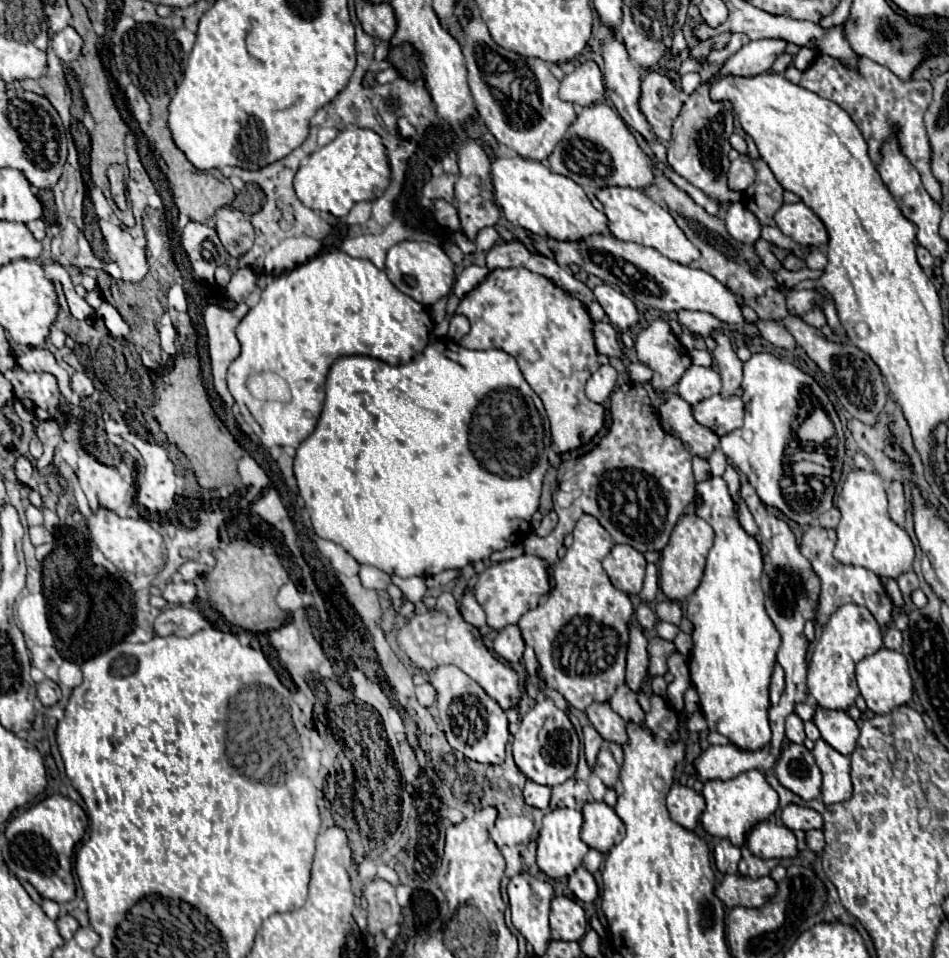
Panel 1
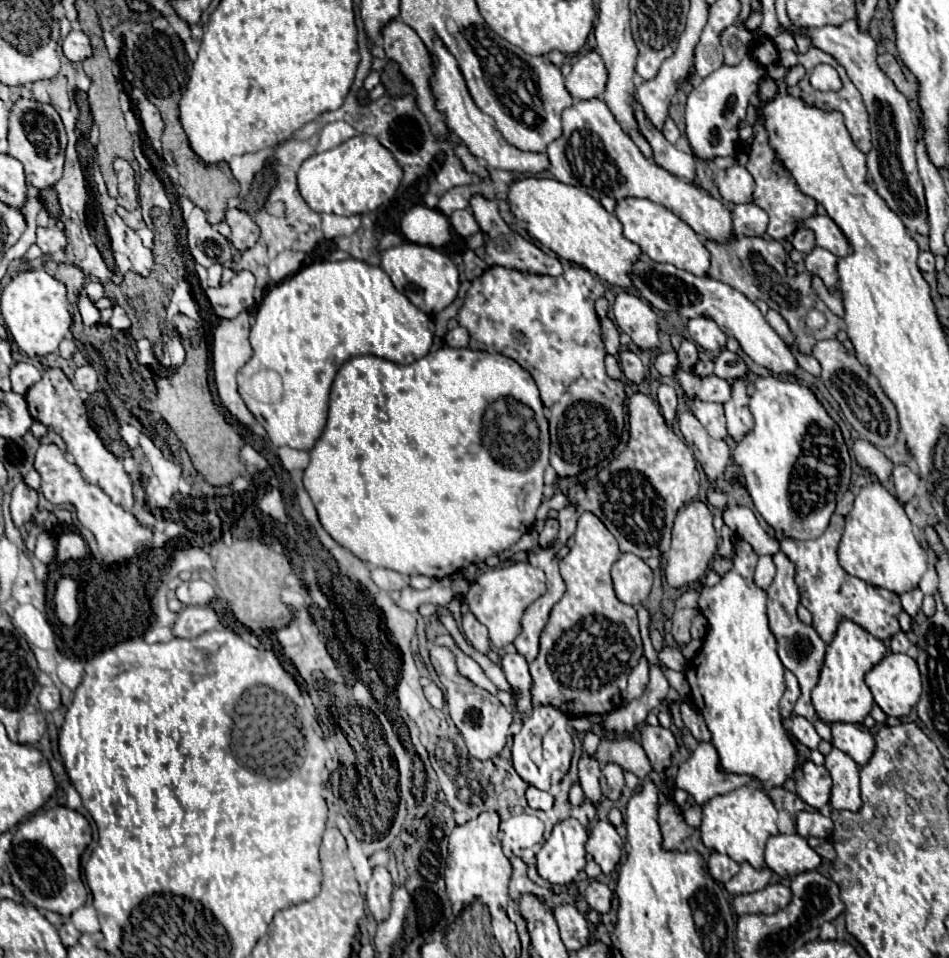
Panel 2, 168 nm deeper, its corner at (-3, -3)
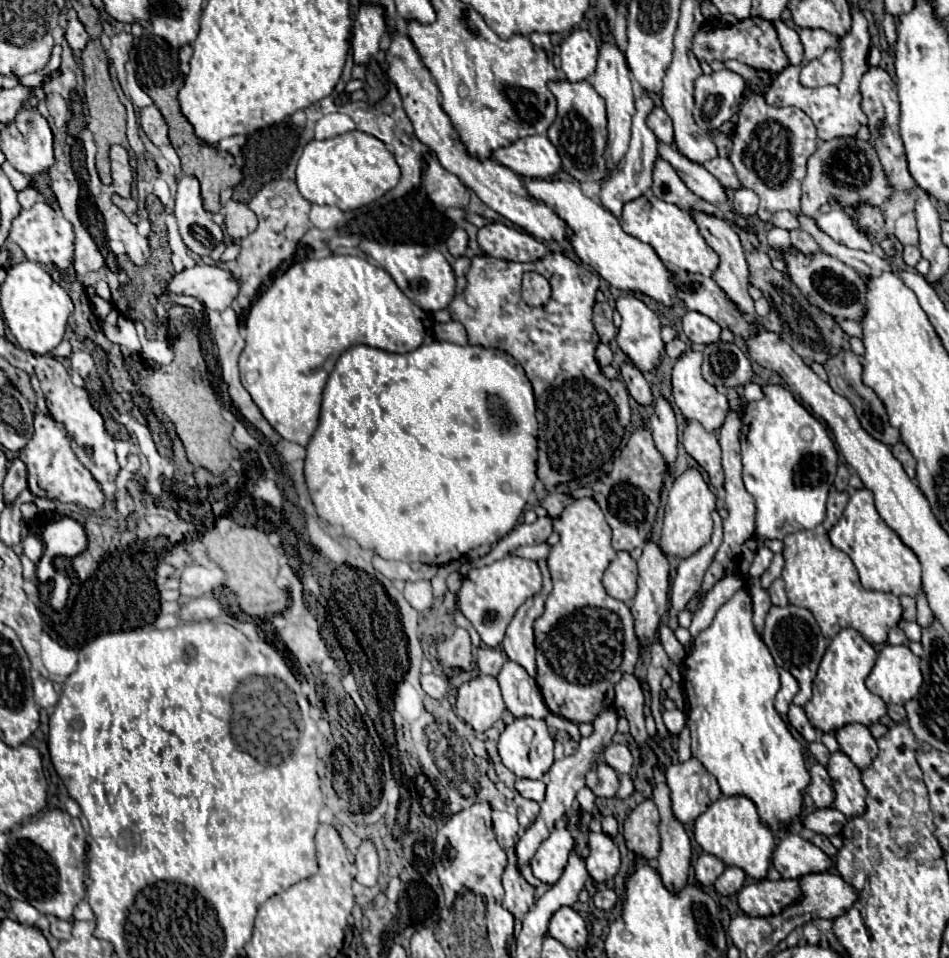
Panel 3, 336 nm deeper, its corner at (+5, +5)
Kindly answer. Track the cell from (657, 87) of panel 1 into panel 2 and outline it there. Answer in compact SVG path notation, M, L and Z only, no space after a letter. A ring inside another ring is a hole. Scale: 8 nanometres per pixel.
M667 118L667 122L665 122L665 126L663 126L663 136L671 142L671 144L675 144L677 140L679 140L679 136L681 136L681 132L679 132L679 128L675 126L675 122L671 120L671 118Z

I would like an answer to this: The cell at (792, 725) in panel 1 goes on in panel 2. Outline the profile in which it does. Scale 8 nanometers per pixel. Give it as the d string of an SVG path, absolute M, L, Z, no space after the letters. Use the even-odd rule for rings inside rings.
M793 716L793 720L791 720L791 732L793 732L793 736L795 736L801 744L805 744L809 750L817 750L821 738L819 738L819 734L815 732L813 722L809 722L809 720L803 718L803 716Z

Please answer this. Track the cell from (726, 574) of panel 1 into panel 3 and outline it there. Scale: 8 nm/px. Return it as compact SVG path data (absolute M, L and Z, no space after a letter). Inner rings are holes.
M739 590L733 594L733 598L729 598L715 614L715 620L713 624L703 630L695 642L693 642L693 648L689 650L685 662L683 662L683 690L685 690L685 698L687 698L687 716L689 716L689 728L691 728L691 752L695 758L699 758L699 762L717 778L719 782L719 788L723 794L727 796L735 796L735 794L741 794L741 796L747 796L755 802L757 810L759 810L759 816L761 820L771 826L771 828L783 828L785 824L791 822L793 816L797 816L801 812L801 790L809 784L809 772L805 768L805 760L803 760L803 748L801 744L791 736L787 724L781 720L781 716L777 714L777 710L773 708L773 698L779 690L779 672L777 672L777 664L773 662L771 654L769 654L769 648L765 646L765 642L761 640L761 636L757 634L755 626L753 626L753 608L751 608L751 594L747 590Z

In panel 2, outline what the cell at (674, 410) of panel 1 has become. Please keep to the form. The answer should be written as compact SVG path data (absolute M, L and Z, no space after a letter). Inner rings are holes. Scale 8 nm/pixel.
M691 412L679 414L677 422L679 422L679 428L681 428L685 442L693 450L693 456L701 464L707 480L709 482L721 482L725 468L731 460L727 442L711 438L707 434L707 430L701 426L701 422Z

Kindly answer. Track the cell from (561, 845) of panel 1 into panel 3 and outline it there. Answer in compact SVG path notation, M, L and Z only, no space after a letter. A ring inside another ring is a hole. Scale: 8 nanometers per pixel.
M565 826L553 828L551 834L541 842L539 850L531 860L533 874L549 886L555 884L567 866L567 858L573 846L575 846L575 840Z

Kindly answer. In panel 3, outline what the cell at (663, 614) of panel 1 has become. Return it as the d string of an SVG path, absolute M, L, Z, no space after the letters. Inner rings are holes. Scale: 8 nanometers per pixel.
M661 624L659 626L659 640L663 648L665 648L665 652L669 654L669 658L677 666L681 666L683 664L683 658L685 658L685 648L679 644L679 640L677 640L673 630L667 624Z

